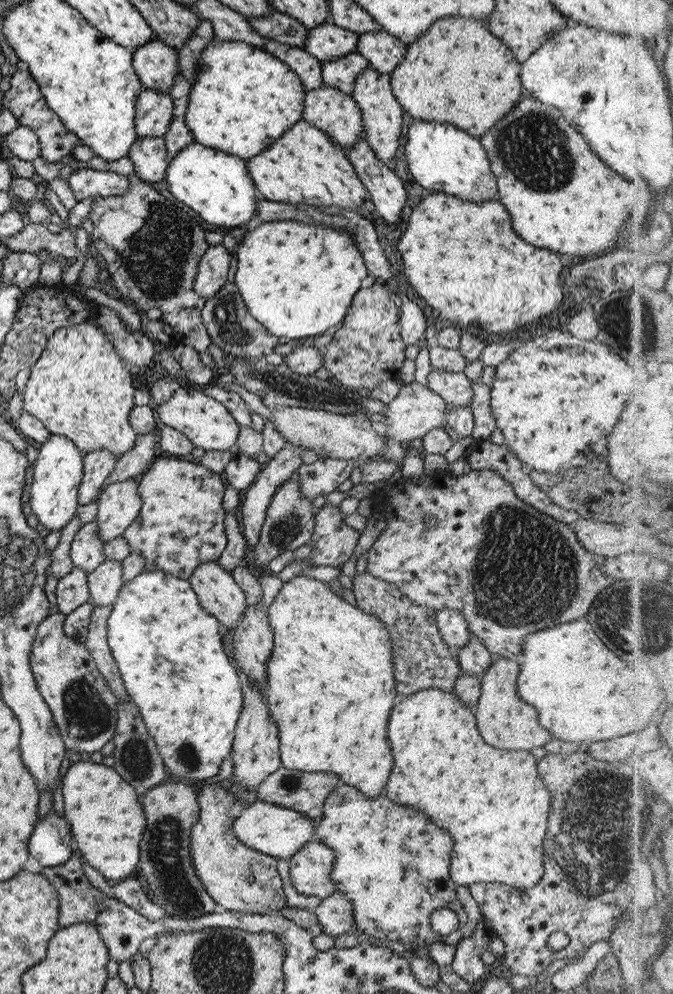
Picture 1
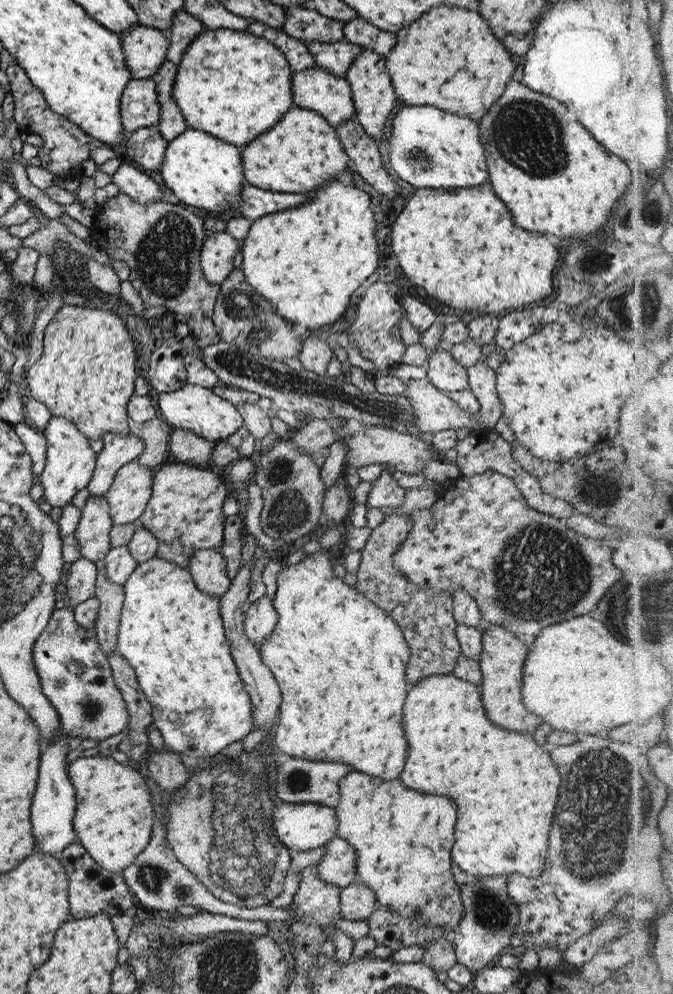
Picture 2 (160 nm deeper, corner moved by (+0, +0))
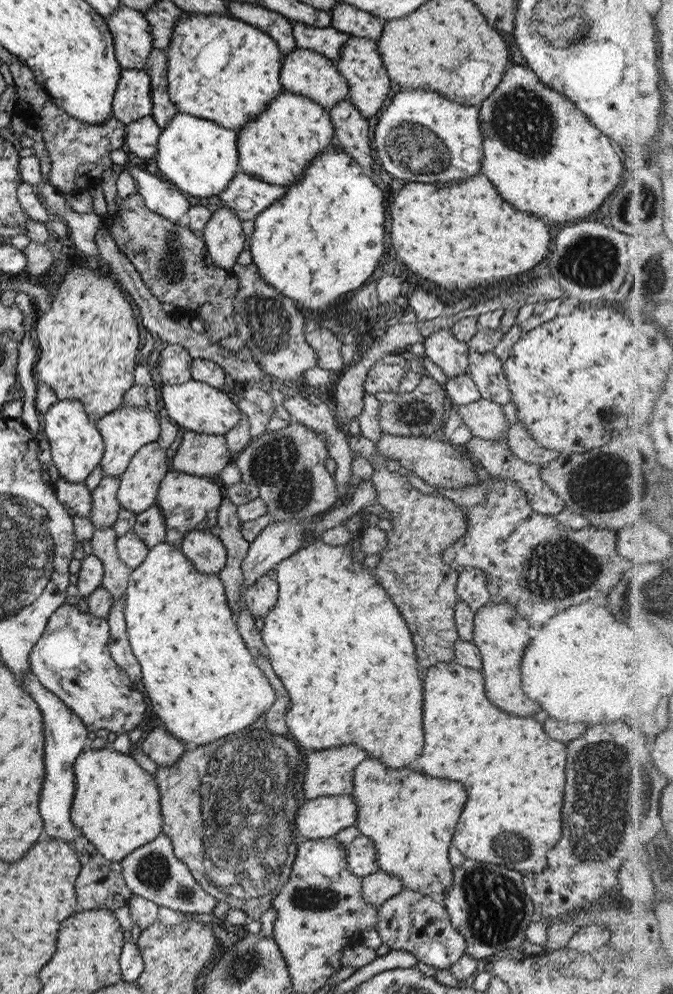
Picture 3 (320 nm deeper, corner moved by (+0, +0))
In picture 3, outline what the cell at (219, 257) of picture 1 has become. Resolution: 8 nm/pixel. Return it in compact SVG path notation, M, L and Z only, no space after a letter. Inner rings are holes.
M221 207L210 213L201 239L205 243L205 254L211 257L214 266L225 270L236 263L239 252L247 247L241 220L229 207Z

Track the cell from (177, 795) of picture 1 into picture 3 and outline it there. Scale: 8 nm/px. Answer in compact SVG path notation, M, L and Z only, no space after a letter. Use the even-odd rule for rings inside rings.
M163 725L146 731L140 747L147 758L164 767L172 765L186 749L180 740L168 734Z

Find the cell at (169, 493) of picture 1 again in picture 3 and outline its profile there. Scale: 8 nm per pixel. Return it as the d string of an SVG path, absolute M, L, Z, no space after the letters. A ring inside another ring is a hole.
M175 469L167 471L160 480L155 502L155 506L159 508L164 518L164 541L179 549L184 532L211 531L217 520L221 495L217 479L195 476Z

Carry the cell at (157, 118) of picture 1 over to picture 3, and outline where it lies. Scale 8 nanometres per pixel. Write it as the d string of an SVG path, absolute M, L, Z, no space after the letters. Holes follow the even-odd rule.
M121 69L112 96L111 116L124 125L151 114L150 78L144 69Z

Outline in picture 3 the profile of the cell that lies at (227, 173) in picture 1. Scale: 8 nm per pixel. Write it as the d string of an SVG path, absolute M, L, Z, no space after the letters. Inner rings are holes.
M175 113L162 129L156 142L157 170L183 194L195 198L217 196L239 172L236 132L183 113Z

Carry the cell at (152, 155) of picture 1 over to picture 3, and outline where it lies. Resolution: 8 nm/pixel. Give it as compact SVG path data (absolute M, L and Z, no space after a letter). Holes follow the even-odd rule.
M151 115L142 116L124 125L125 146L137 156L139 161L151 158L156 152L156 142L160 129Z

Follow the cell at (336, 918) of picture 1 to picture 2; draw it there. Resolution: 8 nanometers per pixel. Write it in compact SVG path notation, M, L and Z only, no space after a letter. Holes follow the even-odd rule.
M354 882L339 890L339 918L350 921L363 921L377 908L375 894L365 884Z

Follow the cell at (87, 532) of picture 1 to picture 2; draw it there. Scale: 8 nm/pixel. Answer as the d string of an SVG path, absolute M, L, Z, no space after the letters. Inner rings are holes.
M104 495L88 497L79 517L73 534L80 544L80 556L93 562L103 560L111 547L109 531L113 525Z

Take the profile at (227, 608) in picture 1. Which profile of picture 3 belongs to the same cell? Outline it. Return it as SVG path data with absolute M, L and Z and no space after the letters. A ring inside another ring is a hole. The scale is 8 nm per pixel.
M211 531L184 532L179 549L204 575L217 575L227 560L222 542Z

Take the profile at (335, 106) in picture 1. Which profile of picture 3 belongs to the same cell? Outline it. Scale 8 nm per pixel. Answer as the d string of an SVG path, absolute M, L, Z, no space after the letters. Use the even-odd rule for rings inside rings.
M293 47L291 52L283 56L278 79L283 90L307 97L325 110L329 110L335 103L348 96L347 83L336 69L335 62L330 61L325 55L317 54L315 51L309 49Z

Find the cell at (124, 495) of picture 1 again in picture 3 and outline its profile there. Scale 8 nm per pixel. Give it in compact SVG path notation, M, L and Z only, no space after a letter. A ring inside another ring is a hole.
M155 442L145 444L129 459L128 465L118 476L116 499L127 512L140 515L156 502L160 480L167 472L167 456Z

